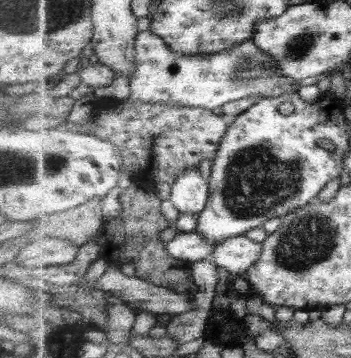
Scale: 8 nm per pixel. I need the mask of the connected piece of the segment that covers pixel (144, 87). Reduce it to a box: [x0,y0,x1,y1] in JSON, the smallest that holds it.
[127,29,298,110]

